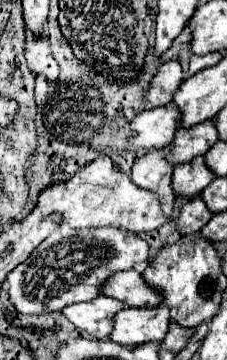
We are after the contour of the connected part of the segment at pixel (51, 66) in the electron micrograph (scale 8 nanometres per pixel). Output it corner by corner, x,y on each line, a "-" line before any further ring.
34,38
26,42
26,62
34,76
44,76
48,82
56,82
60,68
50,54
48,38

